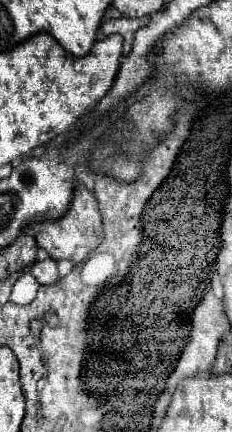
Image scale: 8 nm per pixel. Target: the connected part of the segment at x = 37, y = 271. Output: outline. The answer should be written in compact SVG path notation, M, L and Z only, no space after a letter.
M50 258L34 262L34 266L30 266L30 272L44 286L52 286L52 284L58 282L58 268L56 268L56 262L50 260Z

